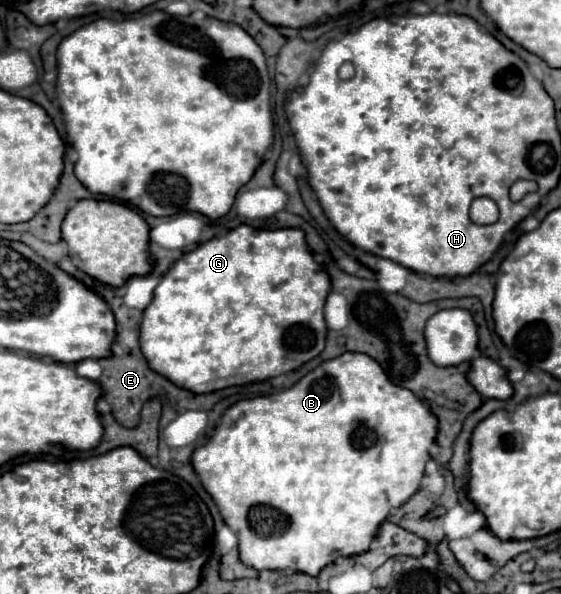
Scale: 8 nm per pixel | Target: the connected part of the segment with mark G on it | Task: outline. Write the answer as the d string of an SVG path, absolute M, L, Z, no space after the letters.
M241 224L235 230L227 232L225 236L217 236L217 238L197 246L195 250L187 252L163 276L161 284L155 288L153 302L143 312L141 350L143 350L145 358L149 360L151 370L159 372L161 376L171 380L173 384L177 384L181 388L187 388L187 390L191 390L195 394L207 394L207 392L217 392L217 390L223 390L223 388L229 388L229 386L247 386L247 384L253 384L253 382L263 382L263 380L281 376L285 372L297 370L299 366L303 366L305 362L313 360L315 356L319 356L323 352L325 338L327 338L327 332L329 332L329 328L325 324L323 308L325 308L325 300L327 300L329 290L331 290L329 274L325 272L325 268L321 264L317 264L313 260L313 254L309 252L303 230L299 230L299 228L257 230L257 228L251 228L247 224Z

